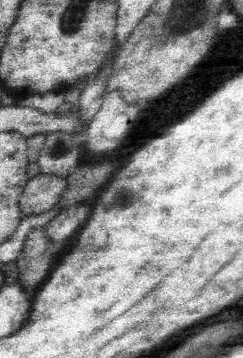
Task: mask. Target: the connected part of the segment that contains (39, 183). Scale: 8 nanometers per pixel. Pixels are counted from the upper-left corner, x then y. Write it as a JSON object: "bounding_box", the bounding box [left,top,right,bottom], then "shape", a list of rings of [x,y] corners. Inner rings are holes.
{"bounding_box":[19,174,67,216],"shape":[[[39,174],[27,181],[19,196],[19,209],[26,216],[51,210],[67,188],[67,177]]]}

